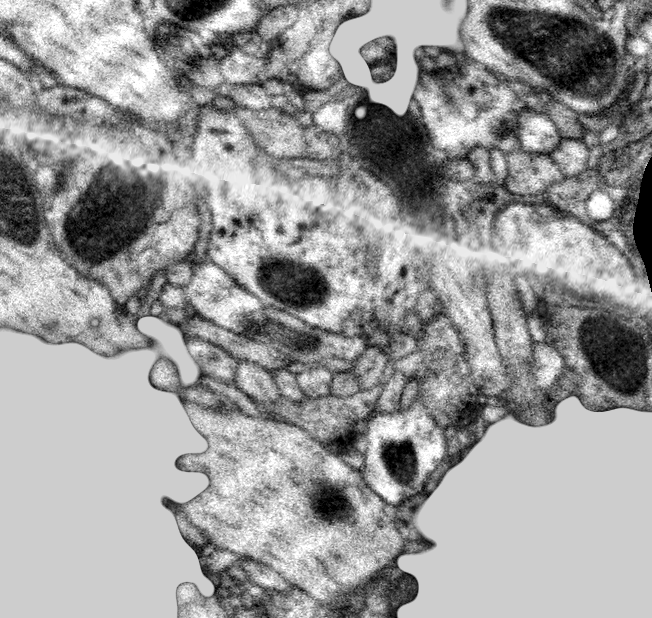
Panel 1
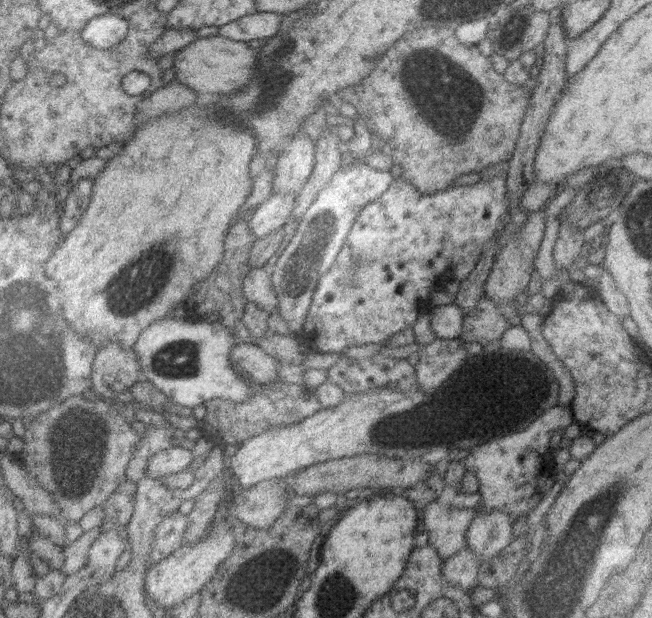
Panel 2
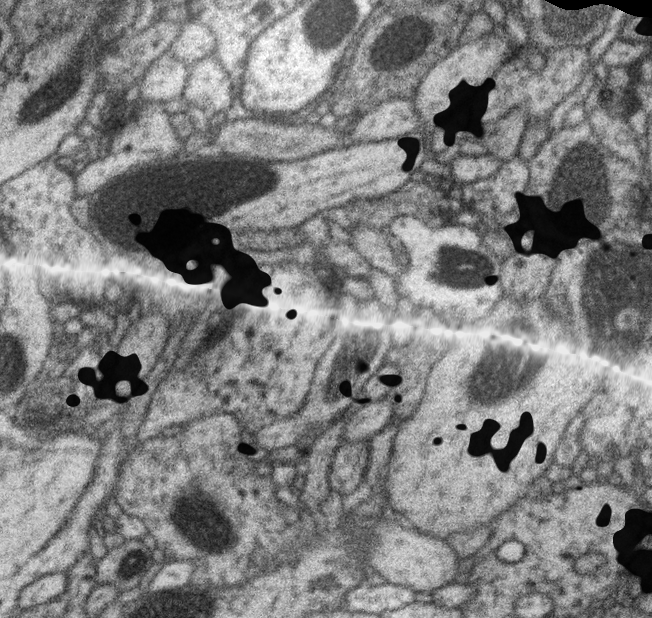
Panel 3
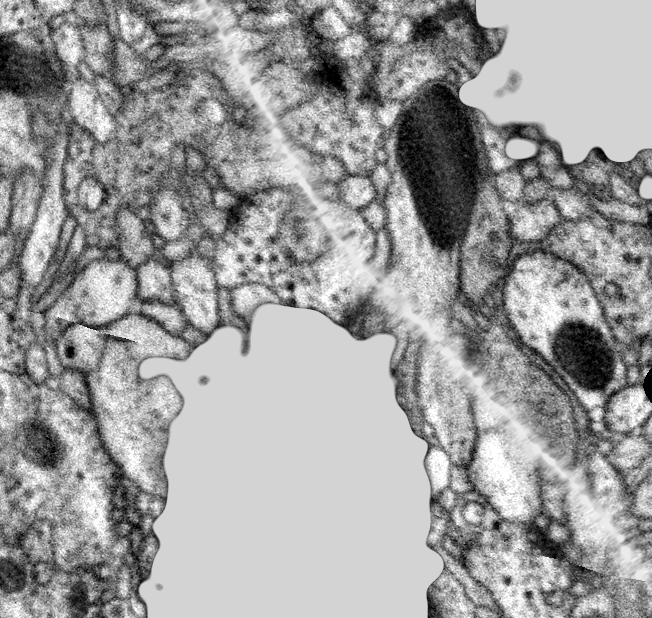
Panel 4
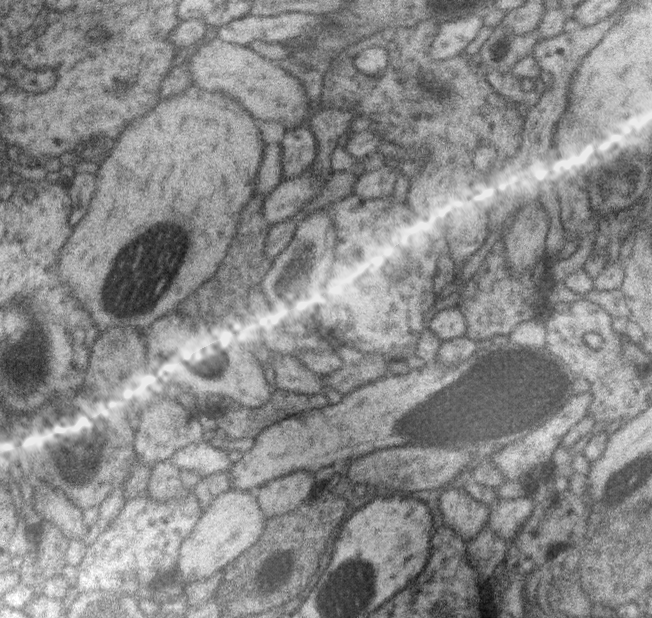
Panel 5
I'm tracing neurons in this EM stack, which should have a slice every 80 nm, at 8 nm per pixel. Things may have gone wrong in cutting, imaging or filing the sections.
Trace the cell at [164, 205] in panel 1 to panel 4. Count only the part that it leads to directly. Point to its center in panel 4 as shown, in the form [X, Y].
[131, 166]

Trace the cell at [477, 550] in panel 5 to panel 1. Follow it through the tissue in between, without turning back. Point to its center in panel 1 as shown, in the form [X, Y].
[571, 155]

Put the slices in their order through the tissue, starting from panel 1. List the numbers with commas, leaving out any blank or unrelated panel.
1, 2, 3, 5, 4

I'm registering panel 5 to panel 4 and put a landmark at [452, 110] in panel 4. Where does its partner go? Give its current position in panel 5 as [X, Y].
[549, 397]

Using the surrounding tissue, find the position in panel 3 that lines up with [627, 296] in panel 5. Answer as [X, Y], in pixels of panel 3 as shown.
[41, 295]

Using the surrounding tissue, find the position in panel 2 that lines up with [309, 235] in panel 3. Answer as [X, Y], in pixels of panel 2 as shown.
[340, 380]

